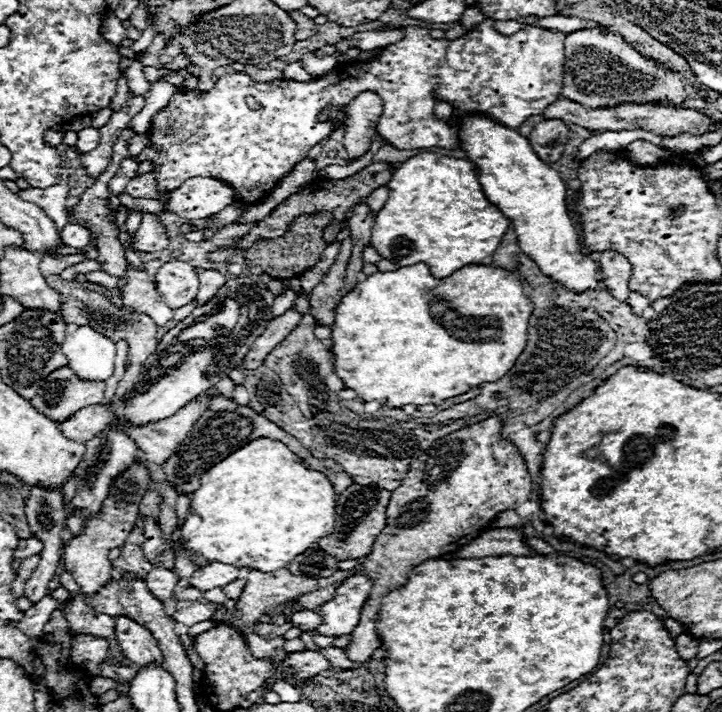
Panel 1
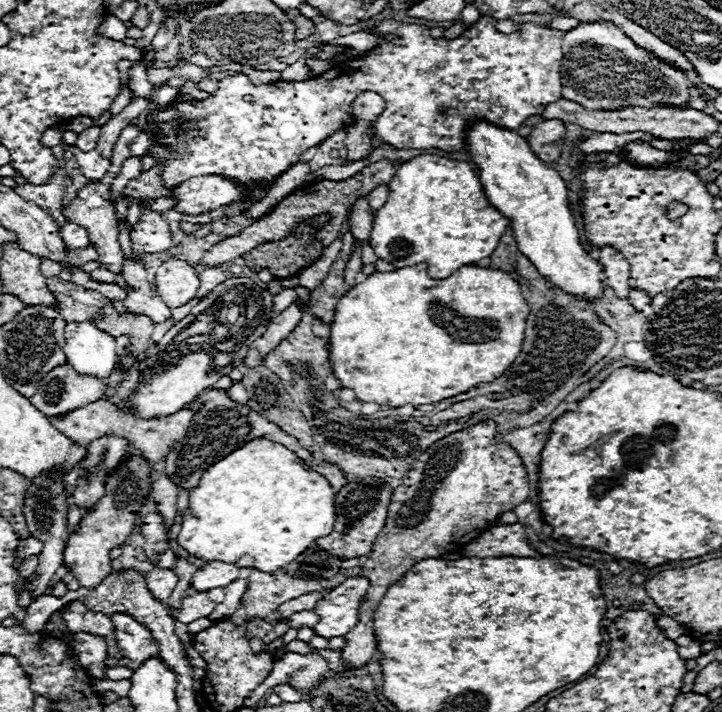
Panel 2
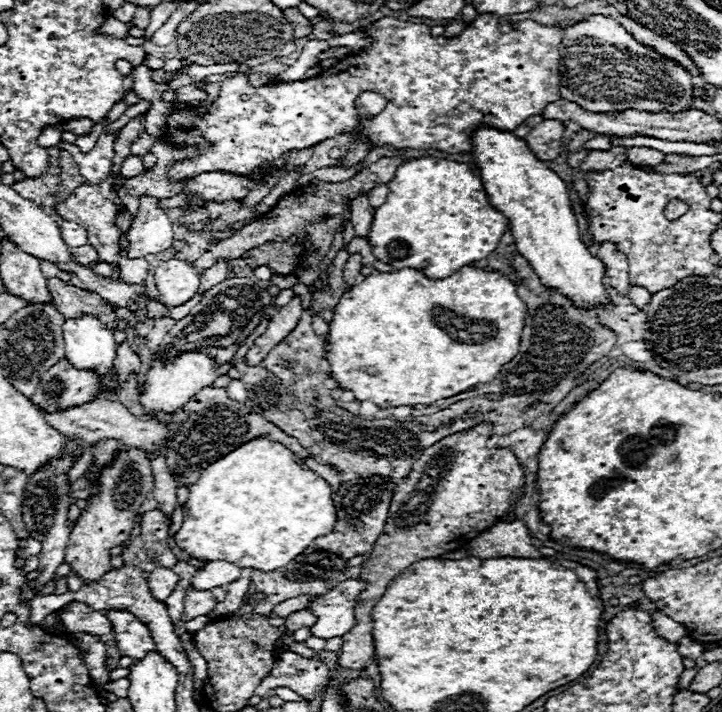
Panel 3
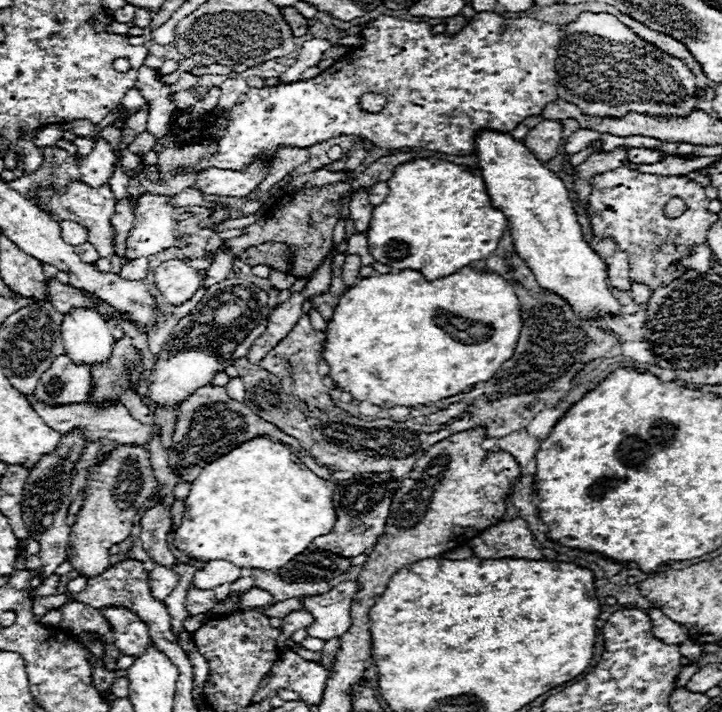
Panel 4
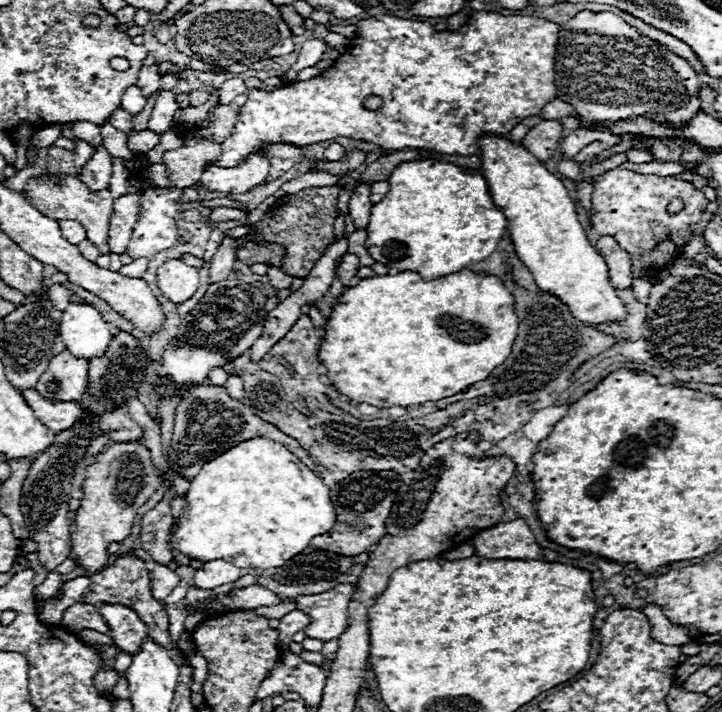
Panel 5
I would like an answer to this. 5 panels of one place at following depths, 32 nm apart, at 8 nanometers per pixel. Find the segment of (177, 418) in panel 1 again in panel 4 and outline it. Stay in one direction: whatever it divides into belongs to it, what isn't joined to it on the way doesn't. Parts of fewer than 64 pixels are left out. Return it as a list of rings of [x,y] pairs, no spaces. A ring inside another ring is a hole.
[[[26,394],[26,400],[30,400],[30,404],[34,404],[38,416],[42,416],[42,420],[46,420],[46,424],[50,424],[50,428],[66,434],[78,426],[88,436],[88,442],[98,440],[98,438],[108,438],[116,444],[146,444],[148,434],[152,430],[152,428],[140,424],[138,420],[134,420],[122,404],[110,404],[106,408],[98,410],[90,404],[64,404],[64,406],[50,408],[48,404],[42,404],[34,394]]]

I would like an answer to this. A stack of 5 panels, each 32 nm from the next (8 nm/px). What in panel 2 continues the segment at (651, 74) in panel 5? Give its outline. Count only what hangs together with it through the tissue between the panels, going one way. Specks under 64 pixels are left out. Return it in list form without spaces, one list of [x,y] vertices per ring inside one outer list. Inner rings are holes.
[[[592,20],[564,32],[562,54],[562,98],[578,102],[586,110],[618,110],[624,106],[686,108],[690,100],[686,74],[636,46],[612,22]]]

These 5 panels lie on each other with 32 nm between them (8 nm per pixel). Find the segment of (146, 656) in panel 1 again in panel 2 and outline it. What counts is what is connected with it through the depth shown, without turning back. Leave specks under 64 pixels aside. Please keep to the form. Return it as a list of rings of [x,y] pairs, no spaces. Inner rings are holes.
[[[122,612],[110,614],[110,620],[114,620],[114,634],[122,656],[138,664],[150,656],[158,656],[158,644],[154,642],[150,630],[144,624],[136,622],[130,614]]]

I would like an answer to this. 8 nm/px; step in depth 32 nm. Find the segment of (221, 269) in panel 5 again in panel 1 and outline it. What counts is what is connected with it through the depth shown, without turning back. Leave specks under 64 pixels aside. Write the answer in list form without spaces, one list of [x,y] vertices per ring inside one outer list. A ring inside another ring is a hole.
[[[218,270],[200,272],[200,290],[198,290],[198,296],[196,296],[198,304],[204,304],[206,300],[210,300],[226,280],[228,280],[228,276],[218,272]]]

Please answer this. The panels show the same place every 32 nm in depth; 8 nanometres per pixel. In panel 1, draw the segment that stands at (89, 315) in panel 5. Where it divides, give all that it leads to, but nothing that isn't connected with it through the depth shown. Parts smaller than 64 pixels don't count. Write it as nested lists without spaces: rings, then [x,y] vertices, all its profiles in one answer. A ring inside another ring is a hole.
[[[66,324],[62,352],[66,352],[74,374],[84,380],[108,380],[114,372],[114,342],[88,324]]]

